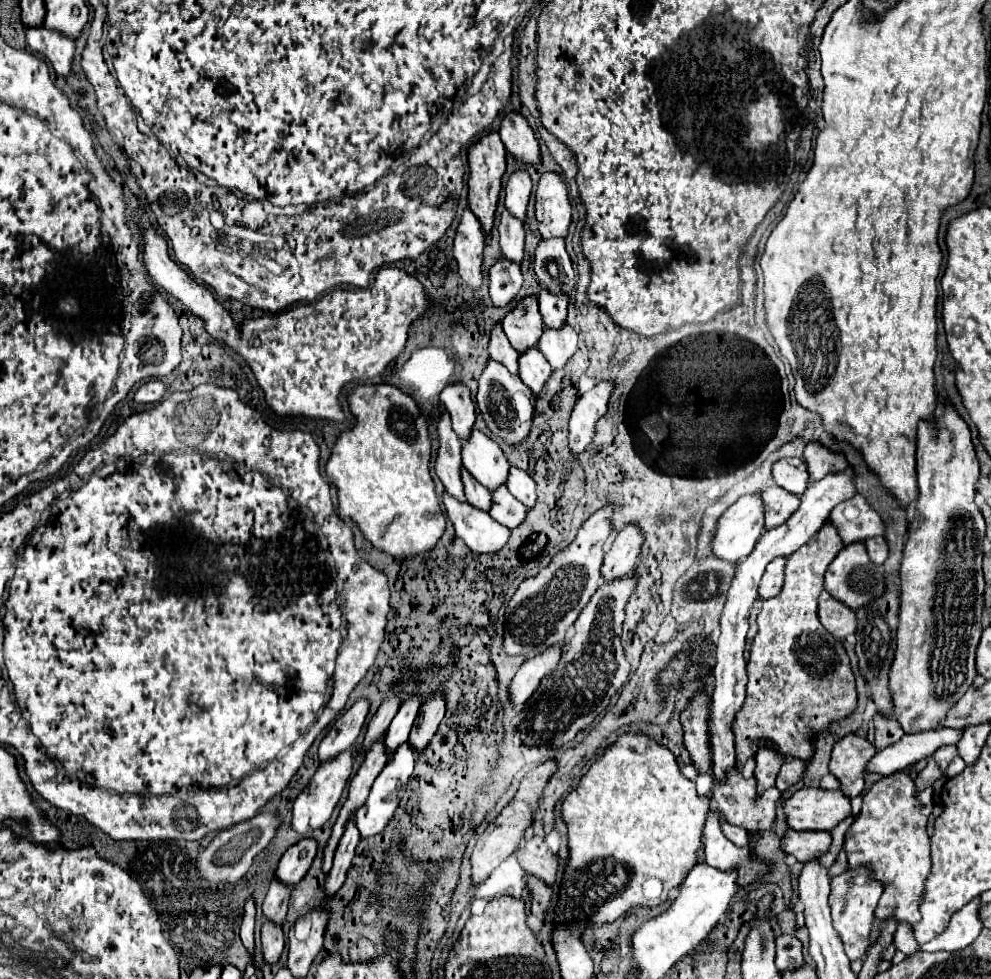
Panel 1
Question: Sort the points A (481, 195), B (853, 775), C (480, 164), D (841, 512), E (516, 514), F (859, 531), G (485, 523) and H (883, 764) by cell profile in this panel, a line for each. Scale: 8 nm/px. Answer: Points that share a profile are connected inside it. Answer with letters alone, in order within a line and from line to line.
A C
B
D F
E
G
H

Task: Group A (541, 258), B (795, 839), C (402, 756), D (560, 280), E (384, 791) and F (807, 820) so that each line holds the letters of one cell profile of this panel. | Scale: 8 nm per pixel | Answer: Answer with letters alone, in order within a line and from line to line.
A D
B
C E
F

